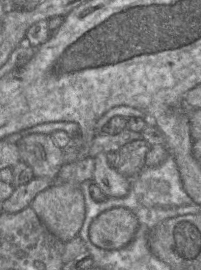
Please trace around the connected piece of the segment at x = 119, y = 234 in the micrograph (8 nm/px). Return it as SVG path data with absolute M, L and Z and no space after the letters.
M115 207L104 211L92 221L89 238L101 249L116 250L126 246L137 229L136 215L124 207Z

